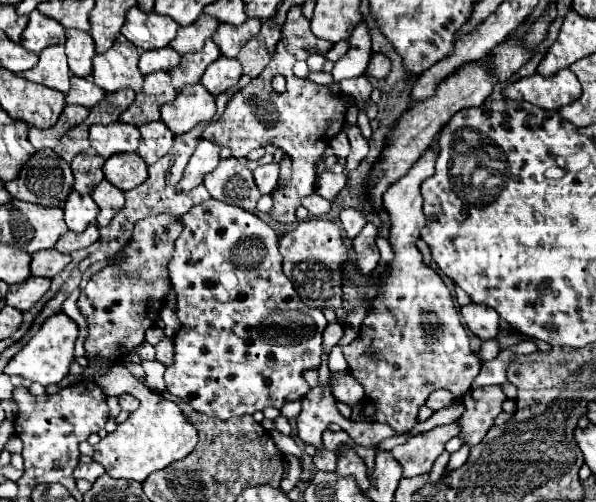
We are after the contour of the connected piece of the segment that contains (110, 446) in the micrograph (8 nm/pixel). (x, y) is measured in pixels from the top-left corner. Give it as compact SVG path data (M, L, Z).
M117 365L103 377L95 379L97 385L107 397L119 397L125 393L131 393L139 399L140 405L133 415L125 423L121 423L113 433L109 433L105 439L101 439L93 449L93 459L105 467L105 471L115 479L133 479L133 481L145 481L153 471L159 471L173 461L183 459L195 449L197 443L197 431L195 425L183 417L183 411L177 403L167 401L163 395L149 391L145 385L137 383L133 375L123 367Z

